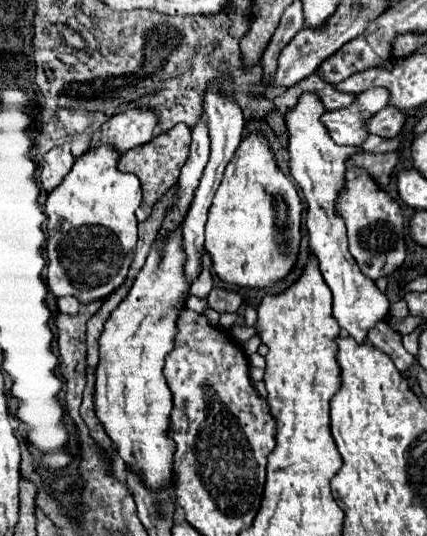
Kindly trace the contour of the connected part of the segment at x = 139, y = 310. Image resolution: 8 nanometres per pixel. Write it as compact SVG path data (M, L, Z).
M179 223L177 229L169 231L169 237L165 237L165 243L161 245L153 243L147 255L147 261L143 269L139 271L129 295L109 315L99 335L99 365L95 369L97 373L95 413L99 421L103 423L105 431L109 433L109 437L117 443L117 453L123 457L123 461L129 467L133 467L145 477L145 485L151 489L167 487L173 479L173 469L171 469L173 441L167 437L173 395L163 375L163 365L165 365L167 353L173 351L175 347L175 335L179 331L177 319L181 309L185 309L185 297L189 295L189 279L185 275L187 253L181 237L183 237L183 223Z

